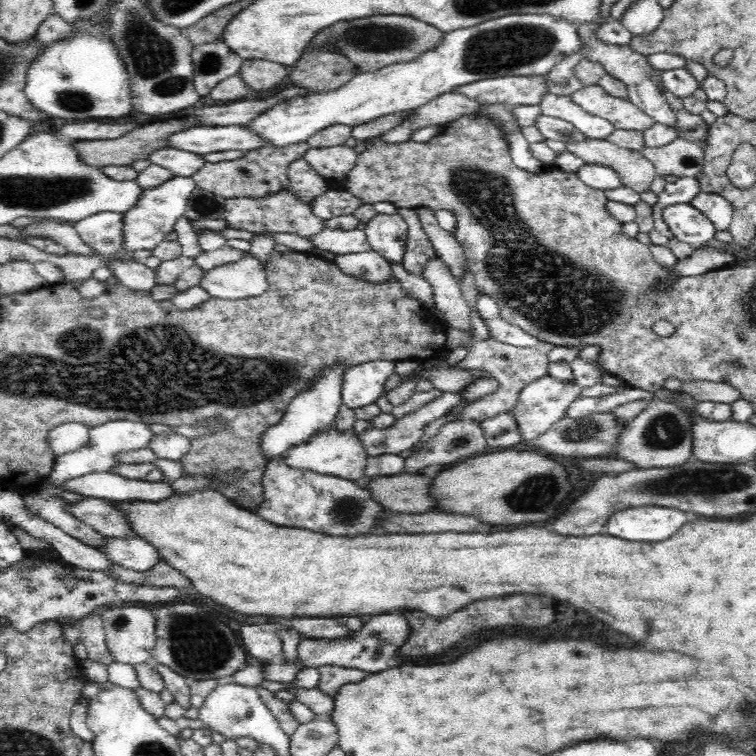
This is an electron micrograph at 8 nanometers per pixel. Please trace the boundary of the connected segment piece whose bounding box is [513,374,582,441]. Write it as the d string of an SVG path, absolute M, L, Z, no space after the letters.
M549 374L538 378L538 380L534 382L529 382L526 388L521 390L517 405L513 408L514 418L523 440L529 441L538 438L538 436L546 432L550 426L566 417L570 404L581 396L581 390L582 388L575 382L556 380Z

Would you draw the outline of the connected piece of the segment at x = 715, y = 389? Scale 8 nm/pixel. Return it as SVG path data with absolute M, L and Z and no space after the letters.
M710 380L683 382L680 390L692 396L696 401L732 404L741 397L740 391L734 386L726 382L710 382Z

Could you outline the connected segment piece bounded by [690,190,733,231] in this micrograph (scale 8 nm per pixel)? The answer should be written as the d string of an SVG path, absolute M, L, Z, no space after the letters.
M702 190L690 204L707 216L714 223L717 231L729 231L733 209L722 196Z

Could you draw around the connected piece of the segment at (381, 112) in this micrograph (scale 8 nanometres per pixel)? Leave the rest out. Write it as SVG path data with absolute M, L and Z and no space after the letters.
M507 14L476 26L451 30L432 50L410 62L395 62L372 72L356 72L346 83L330 92L304 94L282 100L270 110L254 116L248 129L285 147L304 142L322 128L342 124L358 126L396 112L416 110L437 96L466 84L501 76L546 76L560 60L582 49L578 25L550 14Z

